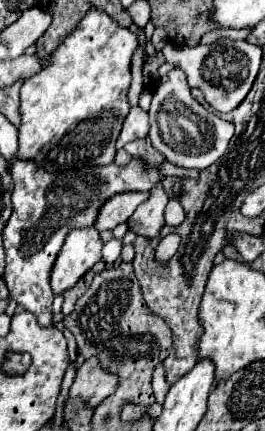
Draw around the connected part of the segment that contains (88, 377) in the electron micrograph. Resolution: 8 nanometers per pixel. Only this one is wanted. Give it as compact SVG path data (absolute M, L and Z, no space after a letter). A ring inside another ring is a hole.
M90 357L84 365L78 367L76 379L70 387L70 397L84 397L88 405L98 407L108 395L112 395L118 387L118 377L100 367L98 357Z

